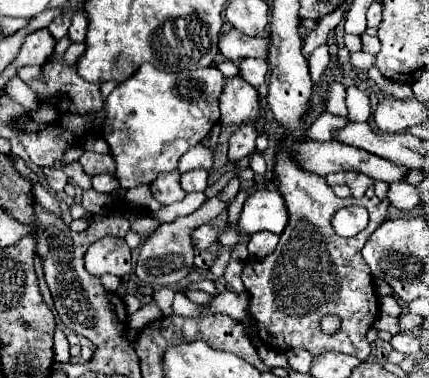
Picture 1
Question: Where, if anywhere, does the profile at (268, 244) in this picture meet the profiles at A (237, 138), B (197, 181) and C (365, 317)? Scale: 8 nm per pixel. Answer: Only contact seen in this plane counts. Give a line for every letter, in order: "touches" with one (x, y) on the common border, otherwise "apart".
A: apart
B: apart
C: touches (270, 254)

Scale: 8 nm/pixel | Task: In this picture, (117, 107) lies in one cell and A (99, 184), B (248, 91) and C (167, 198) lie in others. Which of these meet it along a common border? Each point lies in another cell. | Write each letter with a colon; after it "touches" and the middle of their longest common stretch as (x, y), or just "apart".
A: touches (117, 180)
B: touches (219, 99)
C: touches (162, 172)

